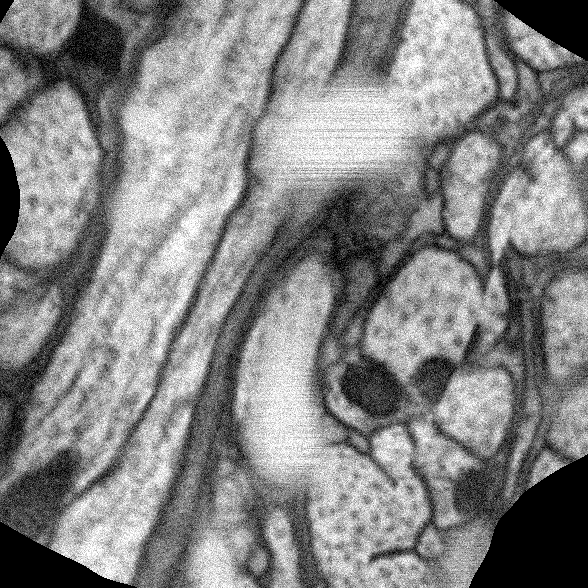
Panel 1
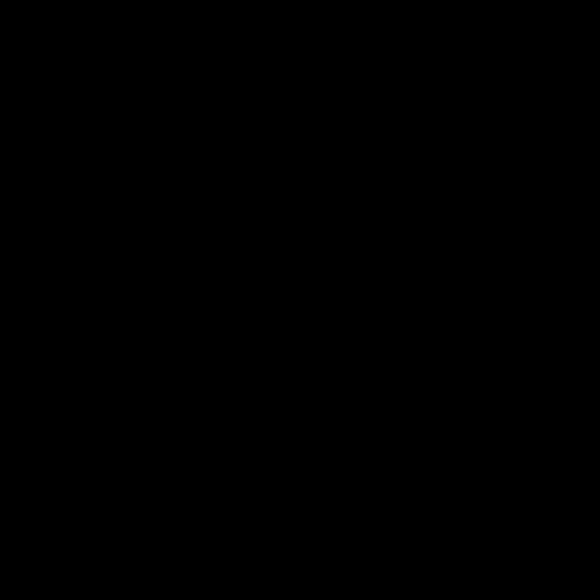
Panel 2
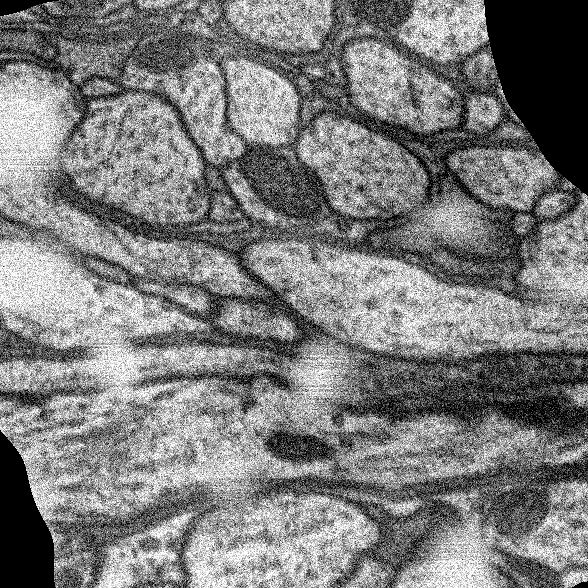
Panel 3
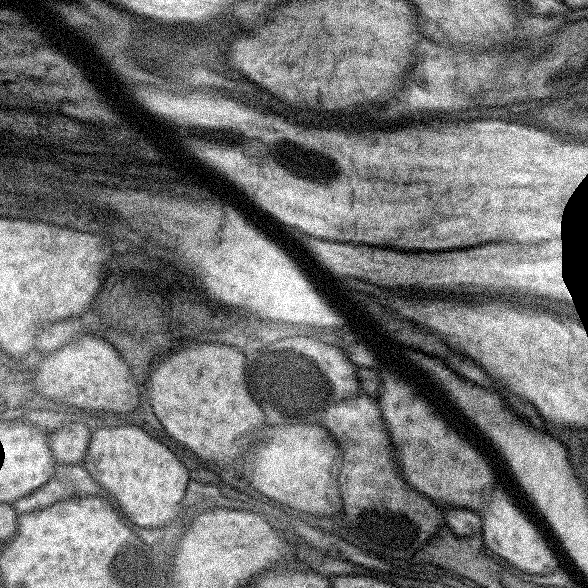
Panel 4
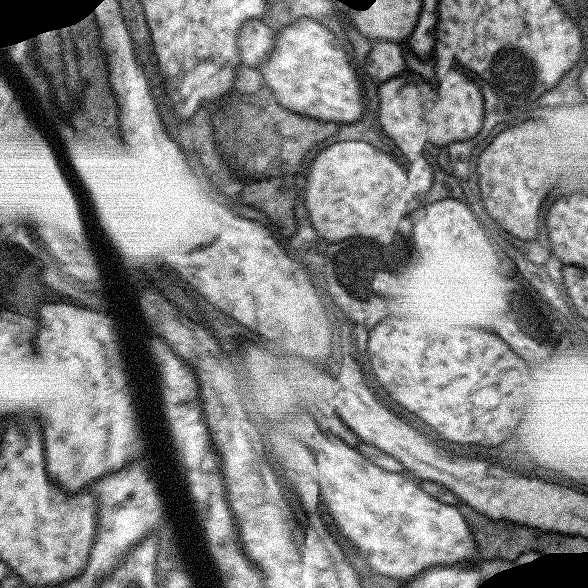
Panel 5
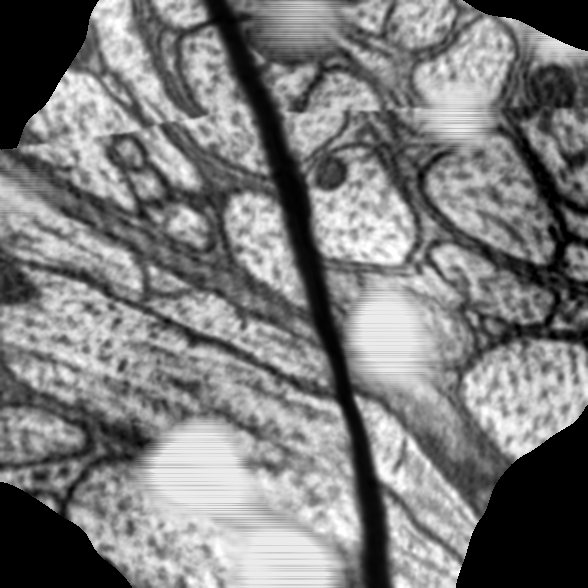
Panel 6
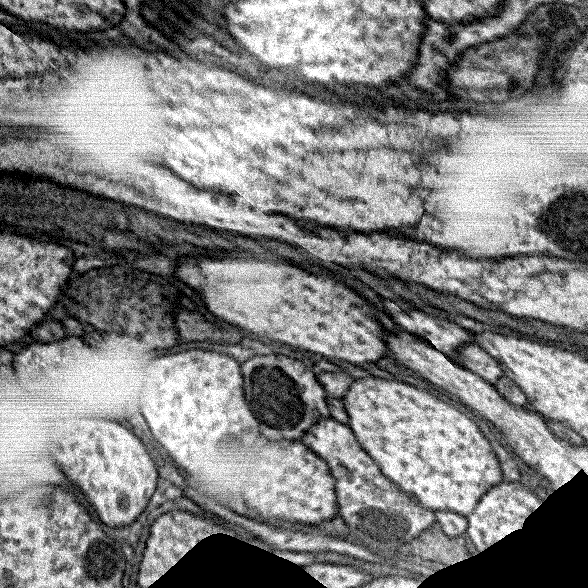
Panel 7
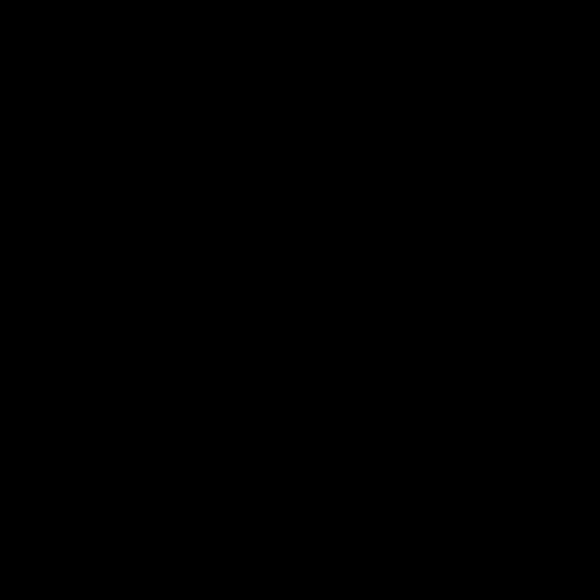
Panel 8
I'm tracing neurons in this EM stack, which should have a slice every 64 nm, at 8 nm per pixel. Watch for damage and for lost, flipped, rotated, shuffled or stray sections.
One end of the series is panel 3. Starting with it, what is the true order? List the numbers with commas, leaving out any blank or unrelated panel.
3, 5, 4, 7, 6, 1

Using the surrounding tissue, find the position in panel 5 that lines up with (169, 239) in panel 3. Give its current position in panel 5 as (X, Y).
(364, 380)

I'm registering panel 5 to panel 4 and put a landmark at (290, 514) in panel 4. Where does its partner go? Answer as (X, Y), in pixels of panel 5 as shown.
(493, 236)

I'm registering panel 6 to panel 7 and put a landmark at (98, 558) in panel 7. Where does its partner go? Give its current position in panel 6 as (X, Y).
(553, 91)

